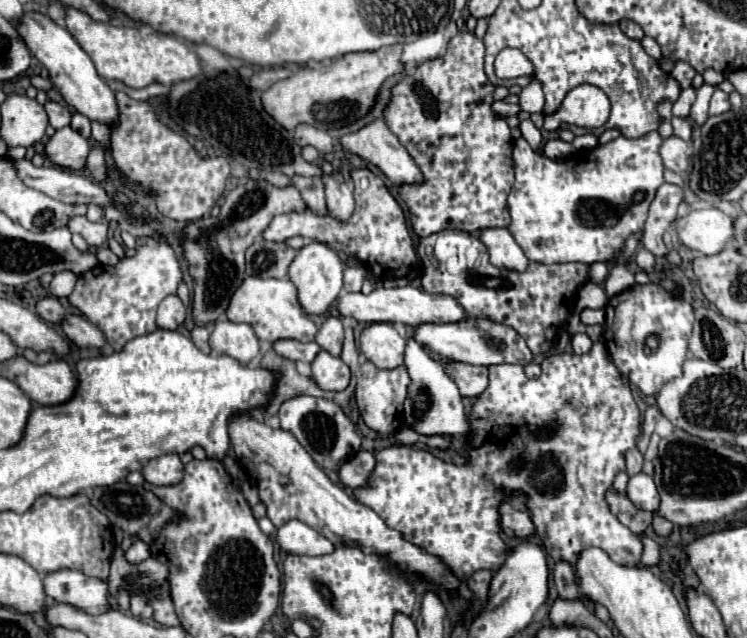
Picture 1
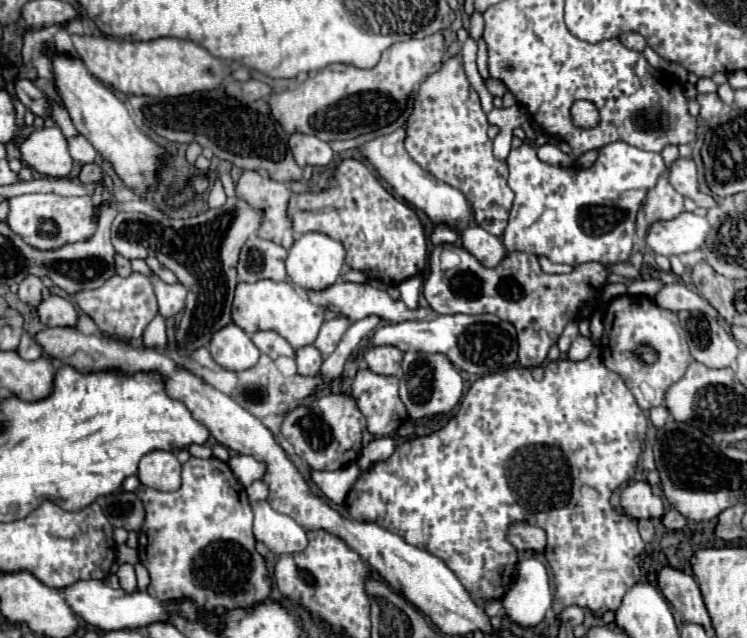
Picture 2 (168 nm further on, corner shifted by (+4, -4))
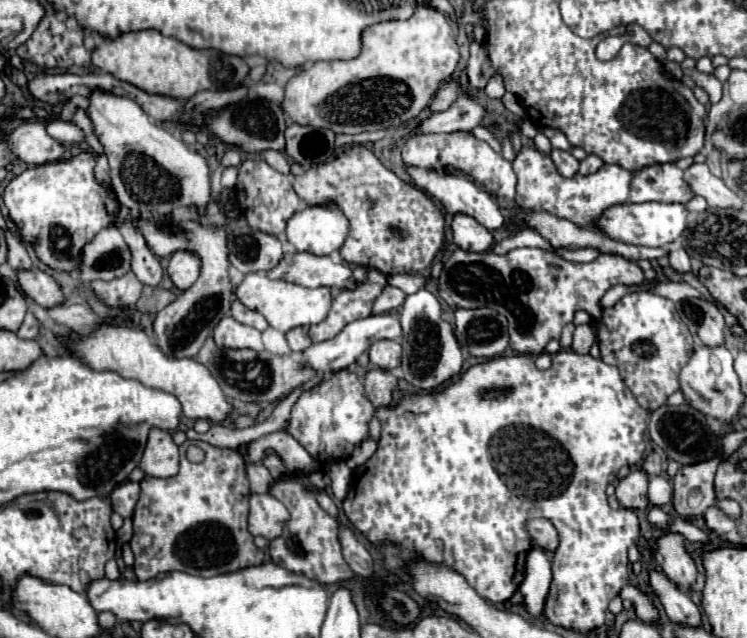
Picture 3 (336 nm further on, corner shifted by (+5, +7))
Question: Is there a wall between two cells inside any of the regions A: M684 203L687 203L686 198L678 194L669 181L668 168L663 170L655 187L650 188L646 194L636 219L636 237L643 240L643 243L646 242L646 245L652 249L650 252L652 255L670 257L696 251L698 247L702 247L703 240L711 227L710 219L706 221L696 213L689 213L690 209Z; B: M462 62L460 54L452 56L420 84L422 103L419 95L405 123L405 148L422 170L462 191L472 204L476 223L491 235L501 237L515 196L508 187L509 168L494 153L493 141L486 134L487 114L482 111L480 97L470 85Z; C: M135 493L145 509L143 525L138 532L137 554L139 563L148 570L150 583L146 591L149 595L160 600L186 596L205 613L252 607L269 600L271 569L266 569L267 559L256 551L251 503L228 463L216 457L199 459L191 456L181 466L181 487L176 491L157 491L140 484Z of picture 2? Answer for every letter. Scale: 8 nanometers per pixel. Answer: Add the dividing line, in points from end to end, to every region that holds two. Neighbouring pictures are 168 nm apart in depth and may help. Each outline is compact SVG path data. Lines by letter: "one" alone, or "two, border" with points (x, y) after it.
A: two, border (686, 209), (671, 218), (655, 220), (646, 229), (643, 240)
B: one
C: one

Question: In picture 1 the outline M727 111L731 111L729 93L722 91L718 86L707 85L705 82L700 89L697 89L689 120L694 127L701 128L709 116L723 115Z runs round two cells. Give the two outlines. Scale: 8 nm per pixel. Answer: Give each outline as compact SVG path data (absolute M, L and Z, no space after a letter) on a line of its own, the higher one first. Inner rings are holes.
M705 82L700 89L697 89L697 96L694 104L691 106L689 120L693 123L694 127L701 128L706 120L709 118L709 101L714 93L715 86L707 85Z
M715 86L712 98L709 101L708 116L718 116L726 114L727 111L731 111L731 105L729 102L729 93L726 93Z

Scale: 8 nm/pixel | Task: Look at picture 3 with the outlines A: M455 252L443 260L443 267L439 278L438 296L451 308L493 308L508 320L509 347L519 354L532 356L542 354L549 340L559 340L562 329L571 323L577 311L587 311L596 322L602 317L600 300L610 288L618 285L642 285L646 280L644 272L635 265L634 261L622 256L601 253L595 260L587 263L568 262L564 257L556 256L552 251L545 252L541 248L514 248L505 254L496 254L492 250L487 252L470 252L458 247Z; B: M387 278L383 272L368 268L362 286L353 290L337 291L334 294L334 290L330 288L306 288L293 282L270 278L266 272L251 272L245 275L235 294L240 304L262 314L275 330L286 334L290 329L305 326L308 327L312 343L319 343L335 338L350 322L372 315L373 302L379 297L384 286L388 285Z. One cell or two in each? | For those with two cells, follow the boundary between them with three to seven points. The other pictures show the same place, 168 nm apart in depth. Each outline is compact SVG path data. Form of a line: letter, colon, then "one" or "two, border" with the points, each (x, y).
A: one
B: two, border (334, 294), (331, 297), (330, 307), (326, 316), (308, 327)

